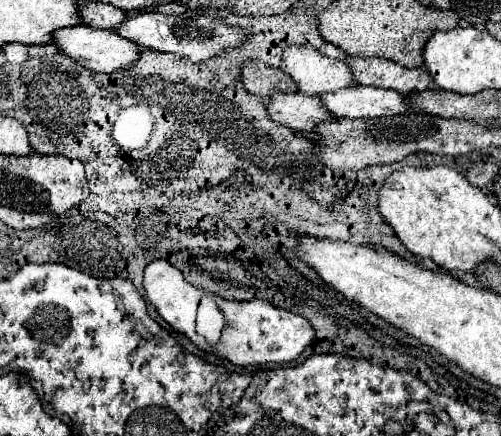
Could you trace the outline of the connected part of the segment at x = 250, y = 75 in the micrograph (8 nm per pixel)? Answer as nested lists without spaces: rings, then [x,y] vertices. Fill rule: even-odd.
[[[247,60],[241,68],[241,82],[251,94],[267,98],[273,92],[297,92],[291,76],[279,68],[267,66],[261,60]]]

